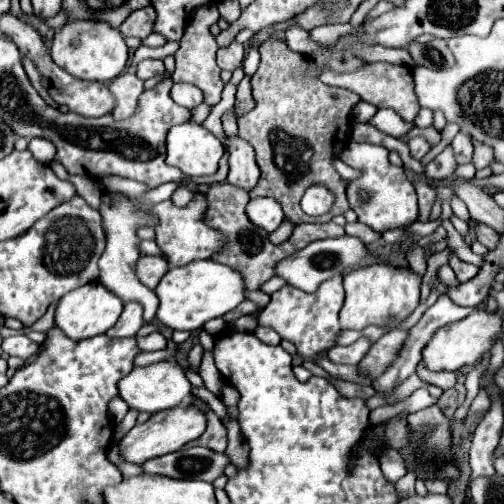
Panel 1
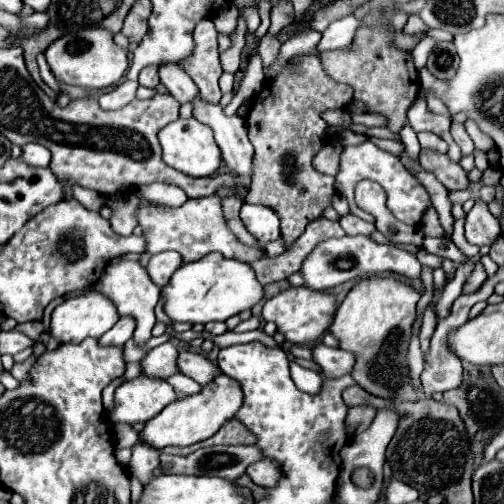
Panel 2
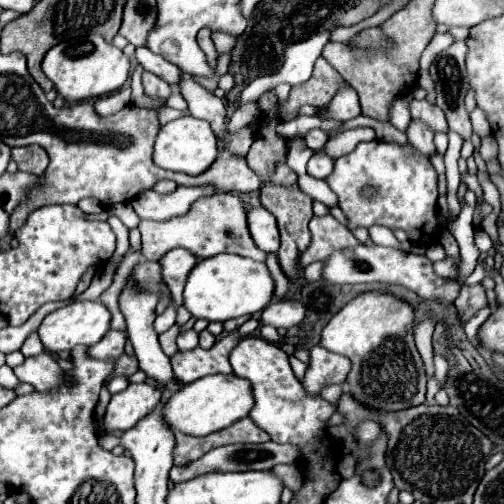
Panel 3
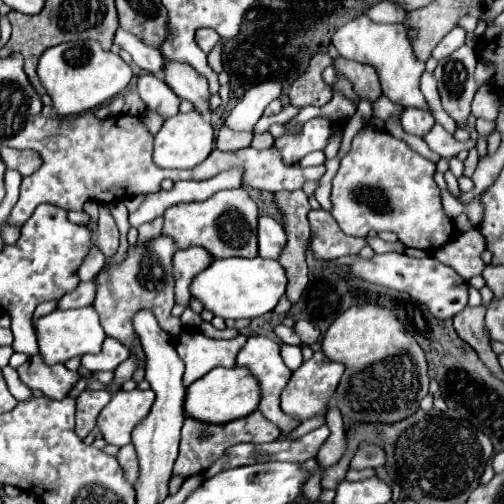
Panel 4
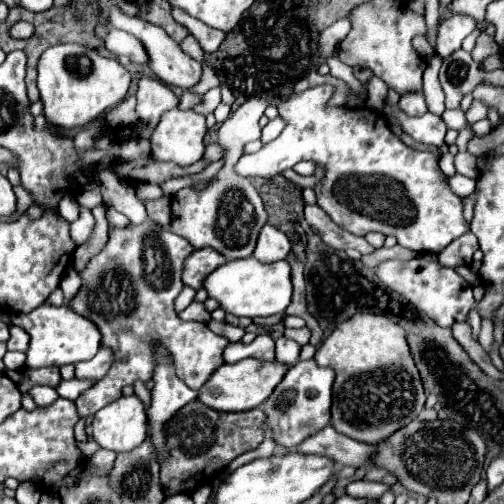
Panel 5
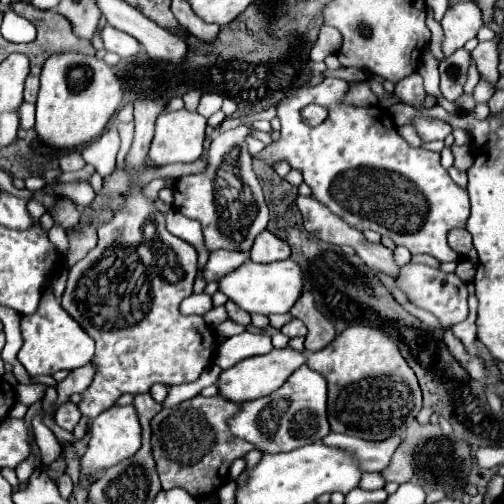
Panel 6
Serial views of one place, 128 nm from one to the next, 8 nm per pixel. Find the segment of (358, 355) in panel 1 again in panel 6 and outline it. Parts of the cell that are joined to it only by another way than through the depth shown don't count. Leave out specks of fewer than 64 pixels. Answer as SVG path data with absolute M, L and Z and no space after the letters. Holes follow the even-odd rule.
M302 364L300 370L292 372L288 380L270 396L240 404L240 412L228 422L230 430L268 454L290 452L300 446L320 442L330 432L326 418L326 392L328 388L324 376Z

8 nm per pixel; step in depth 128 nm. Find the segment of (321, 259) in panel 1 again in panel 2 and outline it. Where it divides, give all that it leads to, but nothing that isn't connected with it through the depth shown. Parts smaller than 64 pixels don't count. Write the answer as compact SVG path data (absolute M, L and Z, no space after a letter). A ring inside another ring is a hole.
M342 236L320 242L310 256L302 262L300 274L304 278L304 284L312 290L328 290L338 284L344 284L348 280L358 280L362 276L382 274L382 272L396 272L406 278L418 278L422 264L408 254L406 250L394 246L394 244L378 244L368 236Z

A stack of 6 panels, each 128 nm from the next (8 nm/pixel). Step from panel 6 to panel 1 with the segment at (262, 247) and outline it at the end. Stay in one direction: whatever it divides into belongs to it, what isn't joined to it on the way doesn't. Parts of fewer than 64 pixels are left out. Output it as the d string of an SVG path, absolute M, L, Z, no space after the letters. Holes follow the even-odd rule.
M252 198L246 206L246 214L256 226L264 228L266 232L274 232L284 218L280 204L276 204L272 198Z

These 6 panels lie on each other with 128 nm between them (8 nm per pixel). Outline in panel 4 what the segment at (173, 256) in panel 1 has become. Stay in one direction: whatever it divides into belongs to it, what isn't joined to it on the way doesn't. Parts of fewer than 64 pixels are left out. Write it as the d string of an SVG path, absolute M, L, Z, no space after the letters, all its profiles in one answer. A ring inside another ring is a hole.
M244 188L222 190L204 202L190 202L168 208L164 212L162 234L172 236L172 240L176 240L176 248L202 246L214 258L228 258L228 256L256 258L258 256L256 220L258 220L256 202L246 194Z

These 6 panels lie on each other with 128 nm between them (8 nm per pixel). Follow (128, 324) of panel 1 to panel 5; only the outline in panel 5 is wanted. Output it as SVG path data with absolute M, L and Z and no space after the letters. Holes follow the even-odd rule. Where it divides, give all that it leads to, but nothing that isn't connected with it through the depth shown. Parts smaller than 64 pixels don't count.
M100 348L98 354L92 360L76 364L76 378L96 378L96 380L100 380L110 370L112 360L114 360L112 350L110 348Z

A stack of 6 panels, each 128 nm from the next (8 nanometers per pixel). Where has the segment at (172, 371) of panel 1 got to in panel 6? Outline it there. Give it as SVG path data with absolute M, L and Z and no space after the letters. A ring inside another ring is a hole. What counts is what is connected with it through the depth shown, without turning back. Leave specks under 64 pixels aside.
M132 404L130 406L112 406L104 410L100 416L92 420L88 450L82 456L82 472L84 474L100 472L100 470L106 470L118 464L120 460L128 456L134 456L134 452L140 448L140 442L142 442L142 428L138 422L138 412Z

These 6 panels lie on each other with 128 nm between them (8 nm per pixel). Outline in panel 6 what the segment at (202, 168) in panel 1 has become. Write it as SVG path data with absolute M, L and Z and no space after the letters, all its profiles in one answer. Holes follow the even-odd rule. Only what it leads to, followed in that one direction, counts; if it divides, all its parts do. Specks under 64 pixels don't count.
M162 112L156 120L156 134L148 156L154 158L156 166L194 162L204 150L204 136L206 118L198 112Z

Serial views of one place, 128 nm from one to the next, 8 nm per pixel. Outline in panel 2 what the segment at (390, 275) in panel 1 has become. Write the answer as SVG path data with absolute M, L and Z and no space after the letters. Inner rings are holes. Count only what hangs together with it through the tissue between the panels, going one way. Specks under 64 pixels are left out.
M370 276L360 278L344 302L338 306L330 332L340 340L340 348L356 354L354 380L366 392L380 398L418 400L418 390L410 386L406 350L410 344L410 328L416 318L420 292L402 280Z

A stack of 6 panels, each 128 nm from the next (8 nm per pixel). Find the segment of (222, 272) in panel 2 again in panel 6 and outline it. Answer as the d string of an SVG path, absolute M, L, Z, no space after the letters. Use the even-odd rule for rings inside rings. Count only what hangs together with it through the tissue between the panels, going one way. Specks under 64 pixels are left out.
M290 258L270 264L254 264L252 260L246 260L238 270L220 278L218 290L250 314L286 314L302 294L302 272L300 266Z

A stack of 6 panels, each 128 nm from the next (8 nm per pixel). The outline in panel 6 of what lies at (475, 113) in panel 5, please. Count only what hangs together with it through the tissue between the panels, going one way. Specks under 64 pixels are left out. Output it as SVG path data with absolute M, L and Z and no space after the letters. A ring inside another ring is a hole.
M480 80L478 86L474 88L474 100L476 100L476 104L486 104L492 94L494 94L494 90L492 90L486 82L482 82L482 80Z

